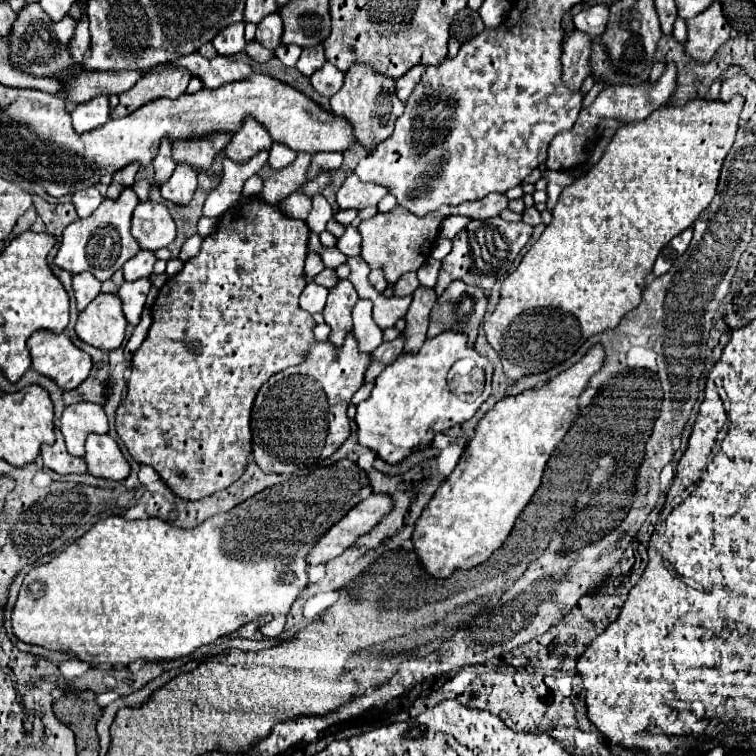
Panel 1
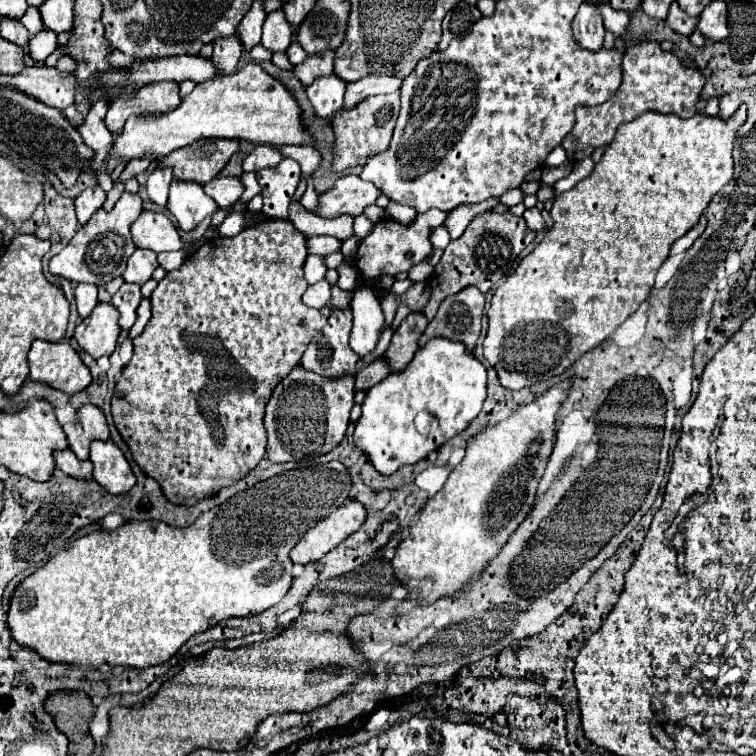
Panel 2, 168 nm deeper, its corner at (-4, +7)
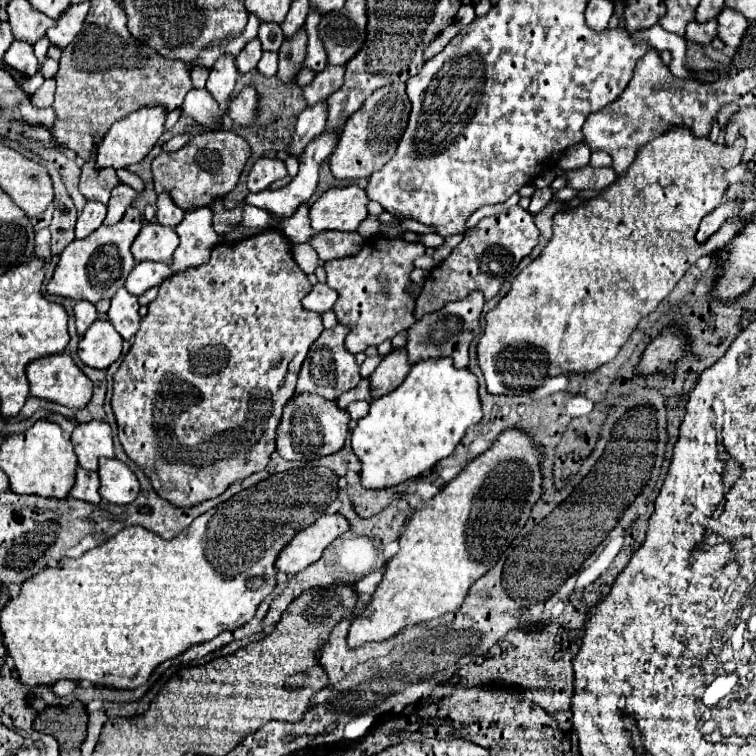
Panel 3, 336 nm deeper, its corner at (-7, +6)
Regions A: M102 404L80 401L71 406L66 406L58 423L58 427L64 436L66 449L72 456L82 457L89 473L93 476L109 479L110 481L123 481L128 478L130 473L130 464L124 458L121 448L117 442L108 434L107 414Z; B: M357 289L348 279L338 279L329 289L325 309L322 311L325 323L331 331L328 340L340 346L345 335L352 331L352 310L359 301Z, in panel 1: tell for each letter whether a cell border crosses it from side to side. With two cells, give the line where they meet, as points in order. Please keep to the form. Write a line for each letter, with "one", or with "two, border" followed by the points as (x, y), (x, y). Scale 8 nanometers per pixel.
A: two, border (106, 433), (90, 433), (85, 438), (84, 455)
B: one

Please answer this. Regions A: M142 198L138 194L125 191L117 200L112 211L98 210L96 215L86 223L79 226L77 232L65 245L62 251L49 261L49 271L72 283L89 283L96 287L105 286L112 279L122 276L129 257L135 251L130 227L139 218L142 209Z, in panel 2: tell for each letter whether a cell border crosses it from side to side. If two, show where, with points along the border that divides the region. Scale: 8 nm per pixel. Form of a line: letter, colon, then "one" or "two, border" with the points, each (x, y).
A: one

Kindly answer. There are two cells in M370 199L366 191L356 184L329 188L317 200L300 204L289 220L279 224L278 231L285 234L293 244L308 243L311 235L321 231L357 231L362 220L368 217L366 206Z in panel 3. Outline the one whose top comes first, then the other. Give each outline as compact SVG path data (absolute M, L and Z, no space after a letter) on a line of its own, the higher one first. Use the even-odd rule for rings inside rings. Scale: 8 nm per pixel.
M356 184L329 188L310 202L310 226L315 232L357 231L360 222L369 215L366 210L369 202L366 191Z
M310 203L300 204L294 215L278 226L277 230L285 234L293 244L308 243L315 233L310 226L309 205Z

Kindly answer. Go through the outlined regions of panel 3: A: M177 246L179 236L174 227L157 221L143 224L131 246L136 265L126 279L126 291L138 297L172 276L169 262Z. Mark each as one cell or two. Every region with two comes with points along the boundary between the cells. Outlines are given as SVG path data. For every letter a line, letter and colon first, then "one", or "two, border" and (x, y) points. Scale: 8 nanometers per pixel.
A: two, border (136, 263), (148, 259), (168, 263)

